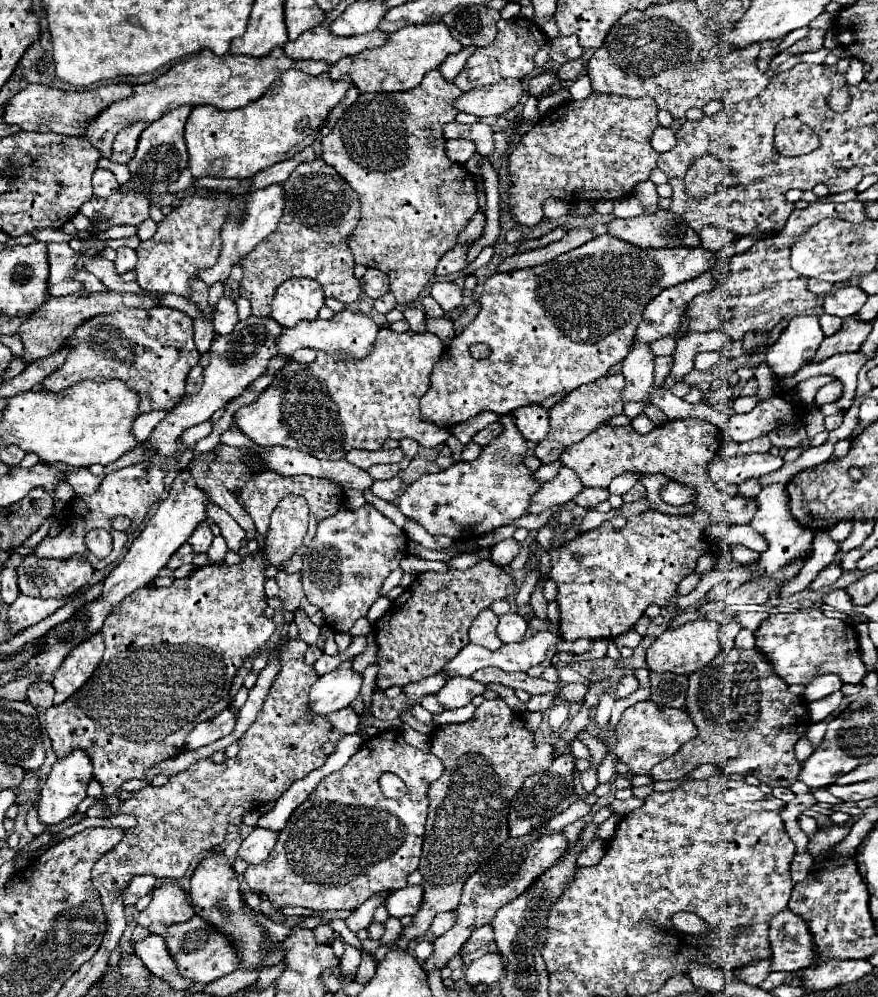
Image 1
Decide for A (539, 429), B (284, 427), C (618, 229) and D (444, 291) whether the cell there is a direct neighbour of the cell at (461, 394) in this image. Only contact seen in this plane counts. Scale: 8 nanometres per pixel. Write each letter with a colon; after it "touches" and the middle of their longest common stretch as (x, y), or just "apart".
A: touches (523, 406)
B: touches (427, 392)
C: touches (649, 248)
D: apart

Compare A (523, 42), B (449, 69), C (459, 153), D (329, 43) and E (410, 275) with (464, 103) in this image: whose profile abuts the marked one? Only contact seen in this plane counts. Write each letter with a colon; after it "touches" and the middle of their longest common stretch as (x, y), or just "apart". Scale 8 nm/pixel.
A: touches (492, 84)
B: apart
C: apart
D: apart
E: touches (453, 100)

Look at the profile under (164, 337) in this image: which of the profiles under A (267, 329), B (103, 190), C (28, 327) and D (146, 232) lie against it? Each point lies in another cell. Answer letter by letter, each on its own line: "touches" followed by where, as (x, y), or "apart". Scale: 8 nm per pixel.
A: touches (176, 404)
B: apart
C: touches (106, 313)
D: apart

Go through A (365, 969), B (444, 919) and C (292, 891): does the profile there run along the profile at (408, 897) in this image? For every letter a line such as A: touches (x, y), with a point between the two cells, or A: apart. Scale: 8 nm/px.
A: apart
B: apart
C: touches (399, 888)

